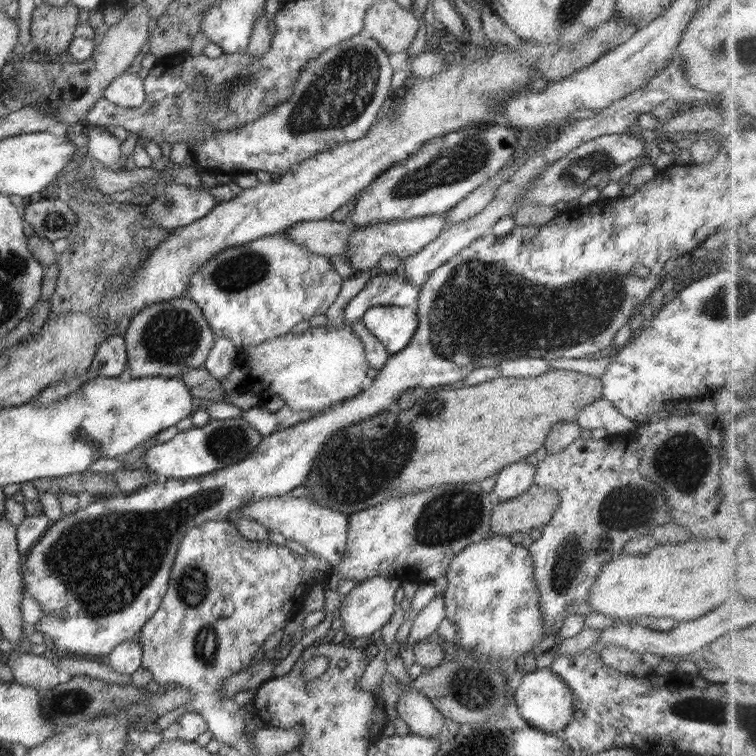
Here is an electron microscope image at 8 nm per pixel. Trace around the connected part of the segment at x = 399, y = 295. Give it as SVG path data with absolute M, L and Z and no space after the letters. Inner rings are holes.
M374 272L362 290L354 296L344 309L344 324L358 321L372 306L392 305L416 307L420 287L396 274Z

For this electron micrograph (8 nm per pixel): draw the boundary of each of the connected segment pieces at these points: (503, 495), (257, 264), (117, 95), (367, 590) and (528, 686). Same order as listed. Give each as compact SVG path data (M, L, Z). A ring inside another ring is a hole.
M525 459L508 464L496 475L493 494L498 498L498 502L513 500L525 494L535 484L534 477L535 468Z
M284 233L256 238L240 246L228 246L204 262L188 282L185 296L200 307L204 318L216 335L230 339L239 348L288 334L298 322L310 320L316 314L325 314L338 298L343 279L330 263L330 259L312 254L296 244Z
M126 70L122 75L116 76L104 90L104 98L112 104L124 108L136 108L146 100L143 79L138 74L131 74Z
M376 575L355 586L346 597L342 599L339 619L343 623L344 633L352 638L362 638L363 645L368 642L373 632L382 630L393 615L399 613L394 594L402 582L394 577Z
M549 668L526 673L513 694L518 713L532 728L545 733L558 733L574 718L575 698L568 684Z

